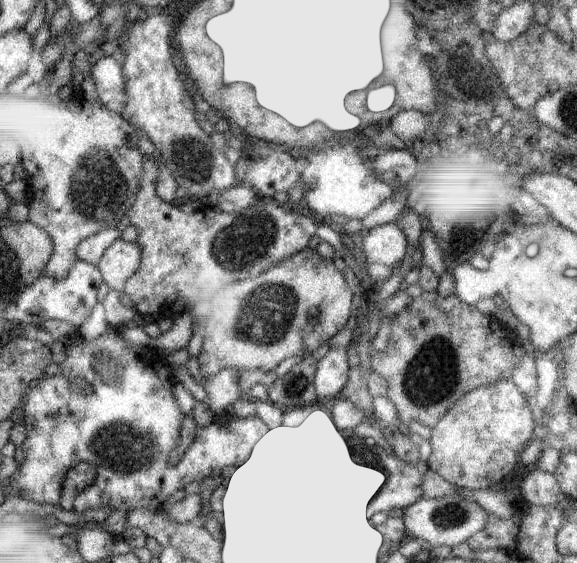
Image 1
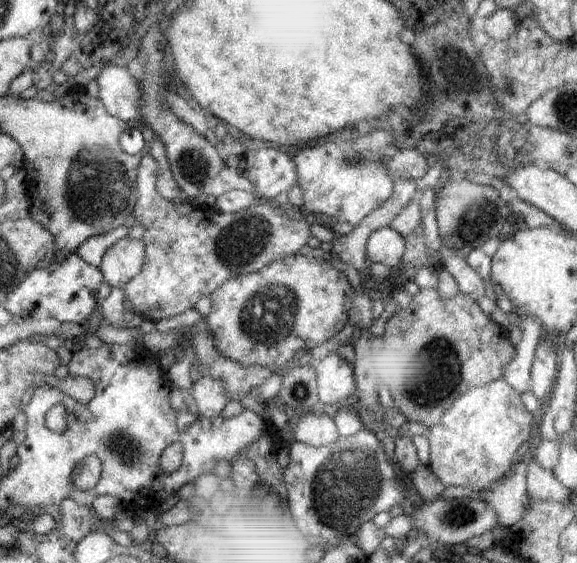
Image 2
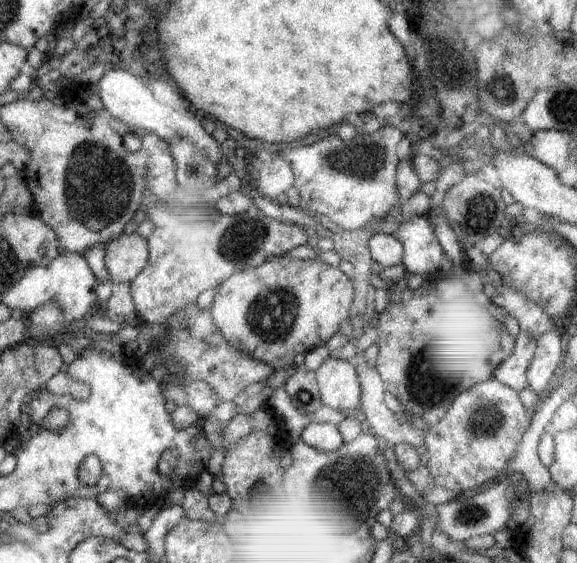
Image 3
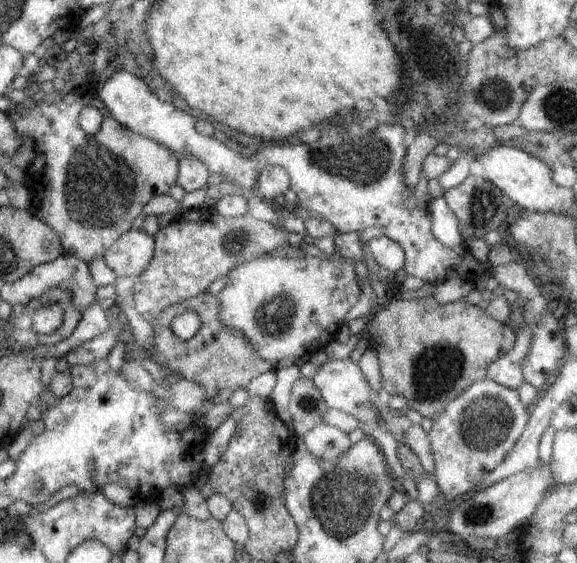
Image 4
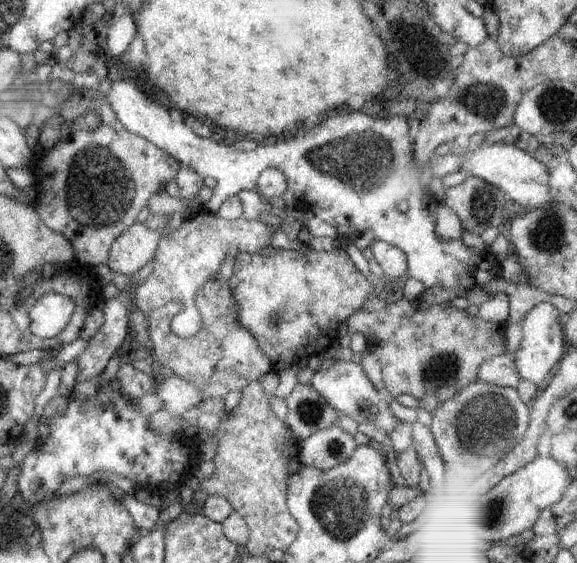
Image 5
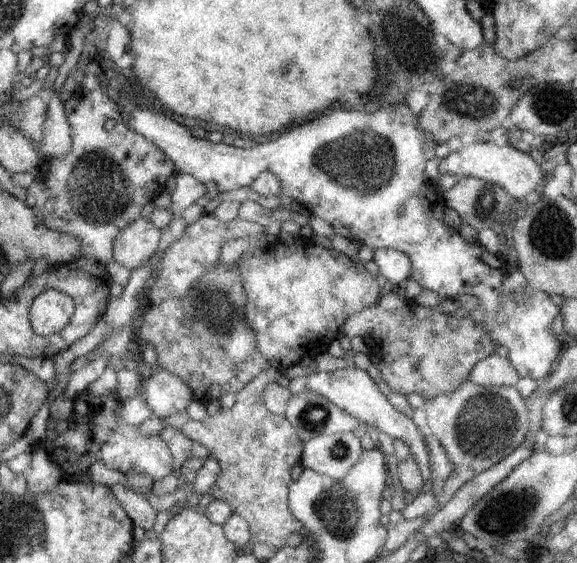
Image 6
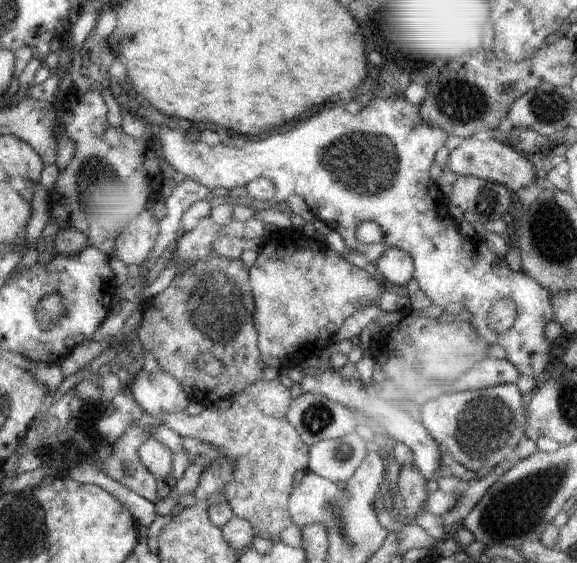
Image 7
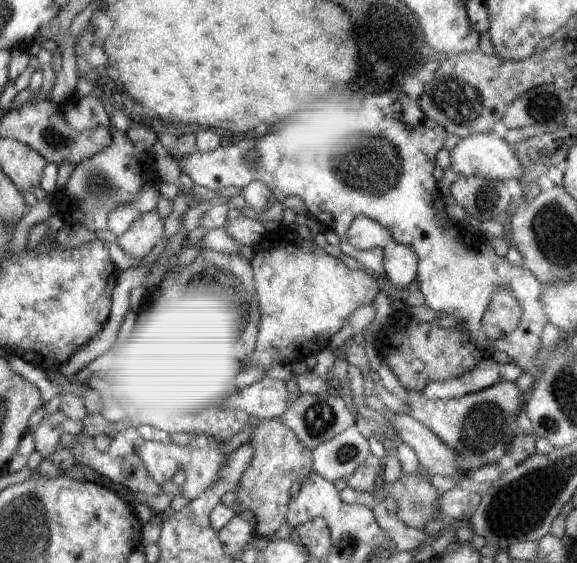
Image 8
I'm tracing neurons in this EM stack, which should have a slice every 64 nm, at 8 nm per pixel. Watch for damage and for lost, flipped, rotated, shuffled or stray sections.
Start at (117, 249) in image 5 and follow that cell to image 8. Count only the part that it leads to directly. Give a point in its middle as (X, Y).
(146, 231)

